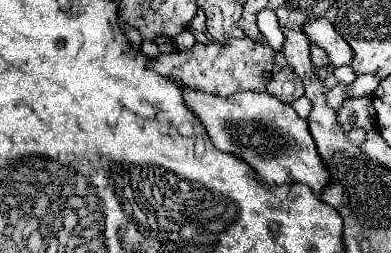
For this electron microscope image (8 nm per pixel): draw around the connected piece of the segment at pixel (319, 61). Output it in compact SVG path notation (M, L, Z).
M311 46L311 62L313 62L313 66L317 68L317 70L325 70L327 66L329 66L329 60L327 60L327 56L325 56L325 52L319 48L319 46Z

